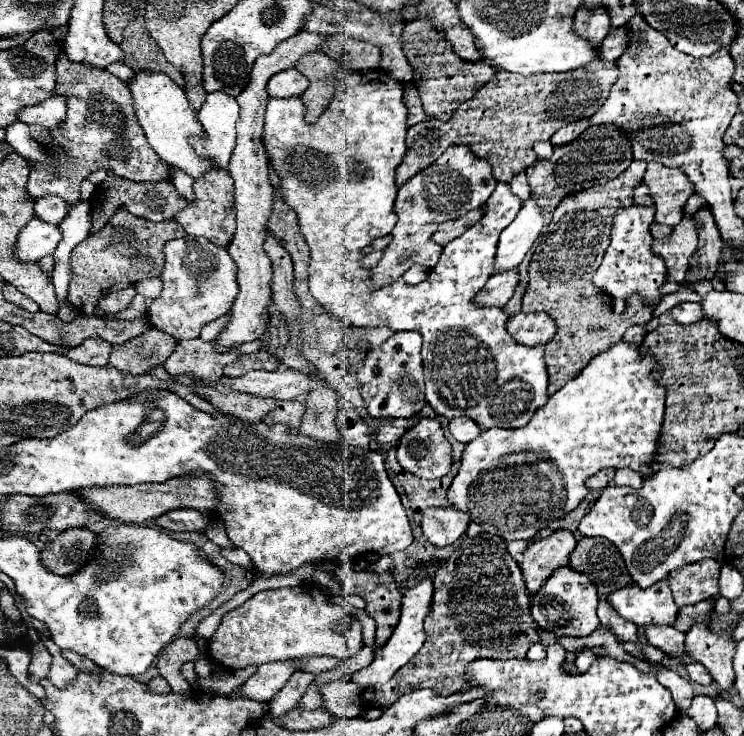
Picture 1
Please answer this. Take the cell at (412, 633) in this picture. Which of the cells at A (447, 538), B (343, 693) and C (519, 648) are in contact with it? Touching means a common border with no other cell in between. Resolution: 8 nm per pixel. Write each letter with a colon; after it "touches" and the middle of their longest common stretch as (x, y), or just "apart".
A: apart
B: touches (356, 683)
C: touches (399, 668)

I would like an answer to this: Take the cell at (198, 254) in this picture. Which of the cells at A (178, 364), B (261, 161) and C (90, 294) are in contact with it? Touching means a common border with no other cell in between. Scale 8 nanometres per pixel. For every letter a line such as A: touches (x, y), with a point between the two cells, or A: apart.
A: touches (188, 339)
B: touches (236, 278)
C: touches (164, 253)

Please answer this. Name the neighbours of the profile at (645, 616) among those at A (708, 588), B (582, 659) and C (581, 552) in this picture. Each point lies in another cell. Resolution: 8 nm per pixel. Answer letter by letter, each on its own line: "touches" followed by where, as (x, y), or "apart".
A: touches (671, 593)
B: apart
C: touches (619, 589)

